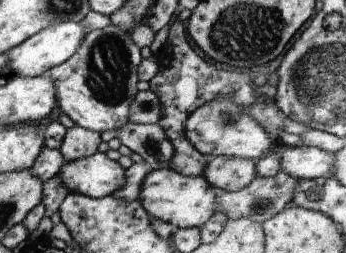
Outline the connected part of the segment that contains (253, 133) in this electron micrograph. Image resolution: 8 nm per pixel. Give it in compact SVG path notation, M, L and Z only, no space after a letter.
M215 97L213 101L201 105L193 111L185 121L185 131L189 143L202 155L213 158L226 155L226 157L239 157L258 162L270 152L274 140L263 123L257 123L249 113L245 113L245 106L233 103L231 97Z

